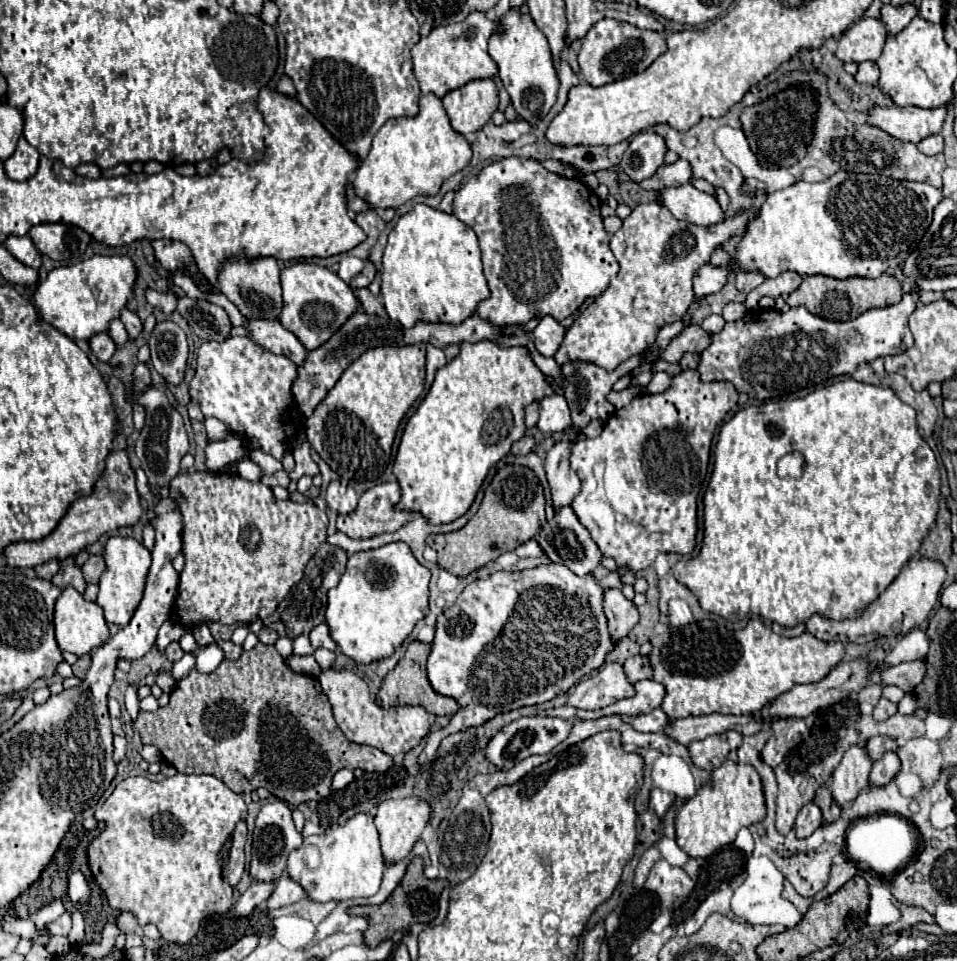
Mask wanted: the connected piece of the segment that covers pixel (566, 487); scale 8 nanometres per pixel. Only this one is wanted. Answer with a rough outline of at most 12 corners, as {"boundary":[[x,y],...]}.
{"boundary":[[570,441],[548,451],[546,469],[554,509],[570,505],[580,479],[570,469]]}

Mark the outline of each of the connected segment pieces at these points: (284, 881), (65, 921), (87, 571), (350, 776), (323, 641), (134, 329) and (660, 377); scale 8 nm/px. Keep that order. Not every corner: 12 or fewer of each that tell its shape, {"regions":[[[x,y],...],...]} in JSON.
{"regions":[[[284,873],[266,907],[278,909],[306,897],[304,889]],[[70,913],[50,925],[52,935],[68,935],[72,927]],[[92,555],[84,567],[86,583],[98,583],[106,569],[102,555]],[[340,769],[334,775],[332,789],[344,789],[354,781],[350,769]],[[326,623],[310,631],[314,649],[336,651]],[[124,307],[120,321],[124,323],[130,339],[142,331],[142,321],[134,311]],[[655,373],[646,387],[650,394],[663,393],[670,387],[671,376]]]}

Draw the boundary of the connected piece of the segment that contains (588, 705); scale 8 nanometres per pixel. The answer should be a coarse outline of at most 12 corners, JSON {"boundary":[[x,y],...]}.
{"boundary":[[606,663],[568,697],[576,709],[602,709],[634,697],[622,665]]}

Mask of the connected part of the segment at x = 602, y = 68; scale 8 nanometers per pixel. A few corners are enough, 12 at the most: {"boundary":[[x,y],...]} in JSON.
{"boundary":[[600,19],[582,39],[592,87],[642,73],[664,51],[658,31]]}

